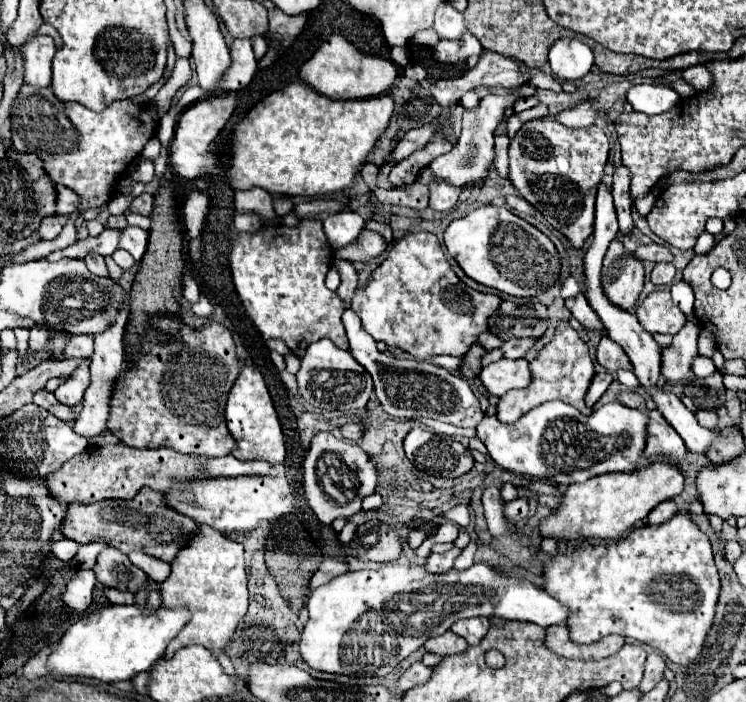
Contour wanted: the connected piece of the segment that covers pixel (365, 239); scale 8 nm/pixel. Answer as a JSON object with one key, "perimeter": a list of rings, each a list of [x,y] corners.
{"perimeter":[[[362,230],[362,236],[358,236],[354,244],[340,248],[338,252],[334,252],[334,256],[348,262],[370,262],[372,258],[380,256],[384,250],[386,250],[386,242],[380,234],[372,230]]]}

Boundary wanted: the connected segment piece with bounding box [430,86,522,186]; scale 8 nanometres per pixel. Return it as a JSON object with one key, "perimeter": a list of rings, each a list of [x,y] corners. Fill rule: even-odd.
{"perimeter":[[[514,86],[514,92],[504,94],[504,96],[488,94],[486,98],[482,98],[482,102],[480,102],[478,108],[464,112],[464,118],[462,118],[462,136],[460,136],[458,144],[450,152],[442,154],[442,156],[438,156],[436,160],[430,162],[432,174],[436,178],[442,178],[442,180],[446,180],[450,184],[456,184],[456,186],[464,186],[466,182],[486,178],[488,168],[494,164],[494,130],[502,122],[504,112],[508,108],[512,108],[518,100],[522,100],[522,96],[516,92],[518,88],[520,86]]]}

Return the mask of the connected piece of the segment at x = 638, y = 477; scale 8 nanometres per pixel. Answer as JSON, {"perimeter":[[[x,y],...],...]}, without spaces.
{"perimeter":[[[666,462],[650,464],[632,474],[608,474],[596,476],[582,484],[570,484],[562,496],[562,502],[538,524],[540,538],[556,538],[562,542],[584,542],[592,538],[616,540],[624,536],[638,520],[644,520],[654,506],[664,500],[672,500],[684,488],[682,472]]]}

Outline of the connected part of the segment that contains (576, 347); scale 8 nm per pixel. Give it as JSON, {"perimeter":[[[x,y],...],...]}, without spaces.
{"perimeter":[[[568,320],[558,322],[550,344],[544,346],[534,360],[530,360],[530,372],[532,372],[532,382],[524,390],[514,390],[514,392],[508,392],[500,398],[498,414],[496,414],[500,422],[512,424],[512,422],[520,420],[522,414],[526,414],[528,410],[532,410],[548,400],[562,400],[562,402],[578,408],[586,416],[592,412],[590,408],[586,408],[584,396],[586,396],[586,390],[594,378],[594,364],[590,360],[590,354],[588,354],[584,340],[568,324]]]}

